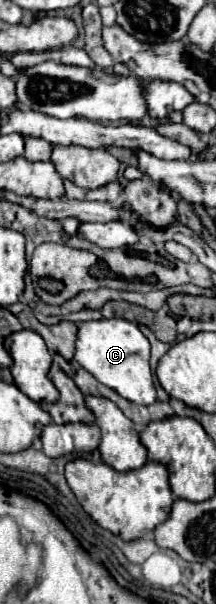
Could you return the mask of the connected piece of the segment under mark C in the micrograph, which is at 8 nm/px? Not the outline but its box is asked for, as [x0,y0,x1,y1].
[74,317,156,405]

